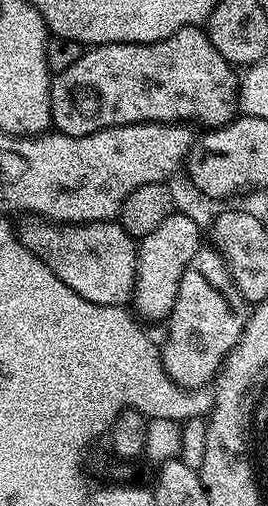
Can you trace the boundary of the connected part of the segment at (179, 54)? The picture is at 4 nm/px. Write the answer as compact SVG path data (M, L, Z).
M186 26L167 38L142 44L111 42L108 46L84 49L77 64L51 79L51 121L60 134L89 136L110 126L128 126L134 122L158 120L172 124L194 124L196 127L227 126L239 110L240 75L236 67L213 48L206 29Z

